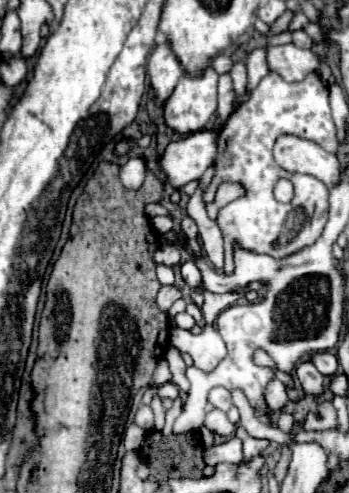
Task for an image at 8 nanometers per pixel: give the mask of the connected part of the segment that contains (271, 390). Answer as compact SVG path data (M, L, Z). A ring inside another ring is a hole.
M272 379L268 383L268 387L264 389L264 403L274 409L274 411L280 411L284 409L288 401L288 395L286 395L286 385L280 381L280 379Z

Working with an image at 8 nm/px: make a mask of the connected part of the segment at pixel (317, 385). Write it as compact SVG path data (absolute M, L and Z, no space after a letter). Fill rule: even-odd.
M302 361L296 365L296 377L306 393L320 393L322 391L322 375L310 361Z

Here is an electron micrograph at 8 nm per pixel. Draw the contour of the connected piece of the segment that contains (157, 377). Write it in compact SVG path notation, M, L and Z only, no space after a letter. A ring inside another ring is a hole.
M160 359L160 361L158 361L158 369L156 369L154 377L152 377L152 385L162 385L162 383L166 383L166 381L170 381L168 363L166 363L166 359Z

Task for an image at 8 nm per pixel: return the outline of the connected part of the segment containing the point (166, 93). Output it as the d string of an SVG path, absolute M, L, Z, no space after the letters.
M164 41L164 43L156 45L156 49L152 51L152 55L148 59L148 77L154 87L158 103L164 103L166 97L170 97L170 93L174 91L182 73L184 73L184 69L182 69L178 57L174 55L170 43Z

